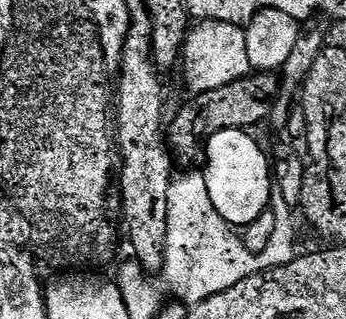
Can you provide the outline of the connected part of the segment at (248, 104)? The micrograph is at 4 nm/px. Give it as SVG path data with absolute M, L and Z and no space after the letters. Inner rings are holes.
M253 72L226 87L214 91L202 91L189 96L189 101L176 113L176 118L166 125L166 141L173 158L196 157L205 152L209 137L224 129L255 130L255 125L267 122L272 115L272 108L282 95L282 81L275 72Z

